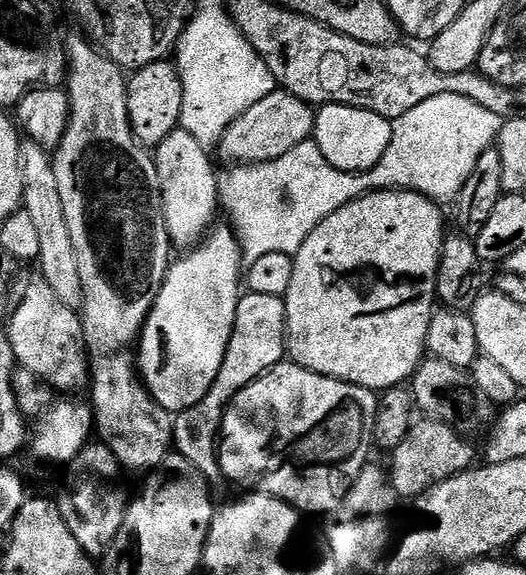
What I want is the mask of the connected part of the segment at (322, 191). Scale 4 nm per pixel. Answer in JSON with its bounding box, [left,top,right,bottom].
[217,93,504,267]

